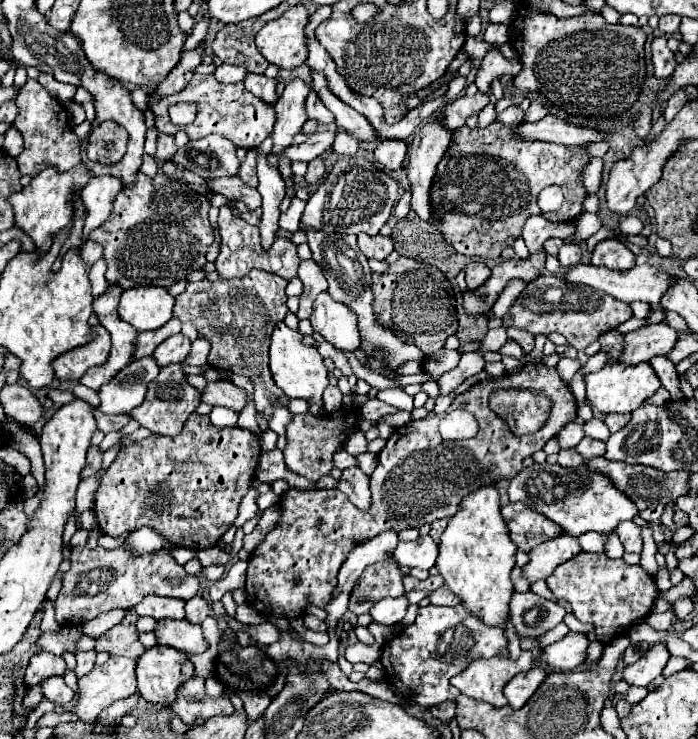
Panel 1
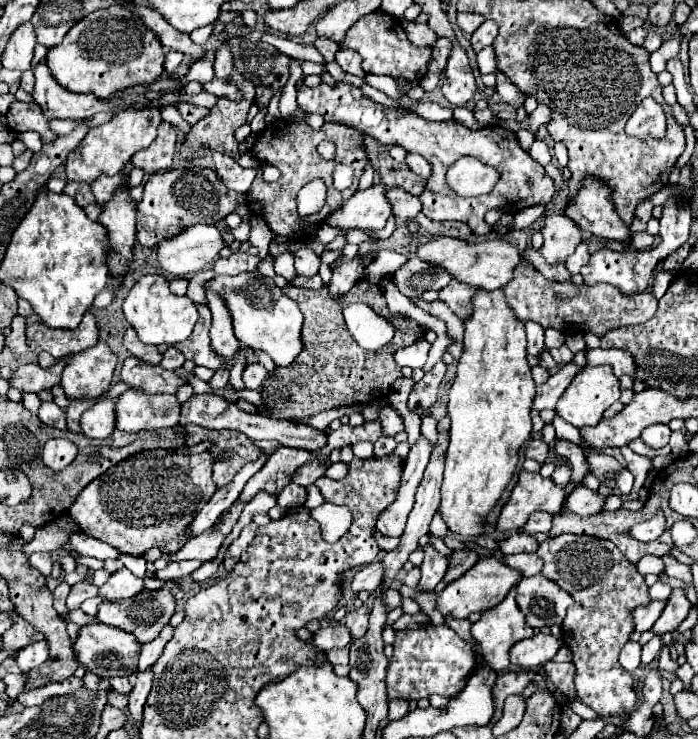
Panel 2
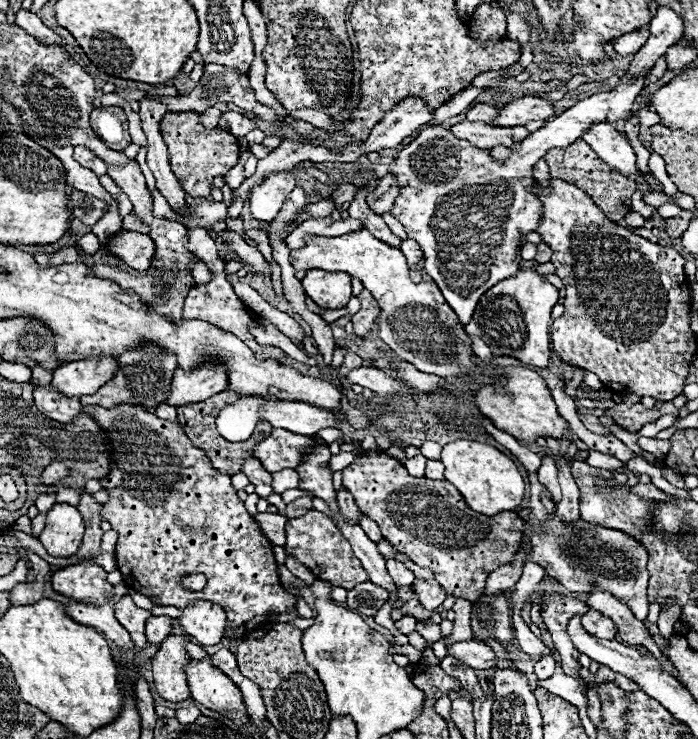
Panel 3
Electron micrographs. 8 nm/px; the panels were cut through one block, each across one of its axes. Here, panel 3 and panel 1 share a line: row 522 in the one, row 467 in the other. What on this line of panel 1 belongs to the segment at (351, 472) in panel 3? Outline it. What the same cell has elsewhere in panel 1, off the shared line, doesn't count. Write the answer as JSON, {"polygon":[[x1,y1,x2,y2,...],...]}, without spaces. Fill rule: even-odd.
{"polygon":[[526,362,518,372,504,374,494,380,480,380,478,384,472,386,466,394,458,396,452,406,464,408,474,414,474,418,480,424,480,430,474,438,470,440,460,440,460,442,446,442,442,440,438,432,438,422,440,414,428,414,422,420,410,420,408,424,396,428,392,436,388,438,384,450,378,456,378,468,374,470,370,478,370,490,372,494,372,506,368,512,358,510,352,502,348,502,348,496,340,490,288,490,282,496,280,508,282,508,282,518,278,526,266,536,266,542,254,550,254,554,248,560,248,576,246,576,246,594,248,594,248,604,252,604,258,612,264,616,276,616,276,618,298,618,304,614,304,608,308,604,316,604,318,608,324,608,326,602,330,602,330,594,336,586,336,574,346,560,348,552,356,546,362,544,376,534,384,530,404,530,404,528,420,528,422,524,430,524,438,518,450,518,452,514,458,512,460,502,464,496,476,492,482,486,496,484,498,480,512,480,516,474,522,472,522,460,526,456,532,456,536,450,542,450,546,442,576,418,576,400,574,394,570,392,568,384,558,376,556,368,548,368,542,362],[498,388,528,388,528,390,542,390,550,394,554,406,550,410,550,418,546,426,534,434,526,436,516,436,506,430,506,424,496,418,496,414,488,406,488,396,490,392]]}

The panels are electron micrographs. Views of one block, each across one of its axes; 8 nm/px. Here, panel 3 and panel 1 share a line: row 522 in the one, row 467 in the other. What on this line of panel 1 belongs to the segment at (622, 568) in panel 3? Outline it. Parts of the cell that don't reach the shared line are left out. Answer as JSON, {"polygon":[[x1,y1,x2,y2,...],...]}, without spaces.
{"polygon":[[548,462,532,464,532,466,524,468,516,478,512,478,512,482,508,486,508,496,510,496,510,502,526,502,526,506,546,514,546,518,560,524,566,534,574,534,574,536,586,534,590,530,594,530,594,532,612,532,612,530,616,530,616,526,620,522,632,520,638,514,636,504,630,498,626,498,626,494,622,494,612,484,612,480,606,474,600,474,596,470,588,470,586,462,580,464,576,470,574,468,564,468,560,464,548,464]]}

